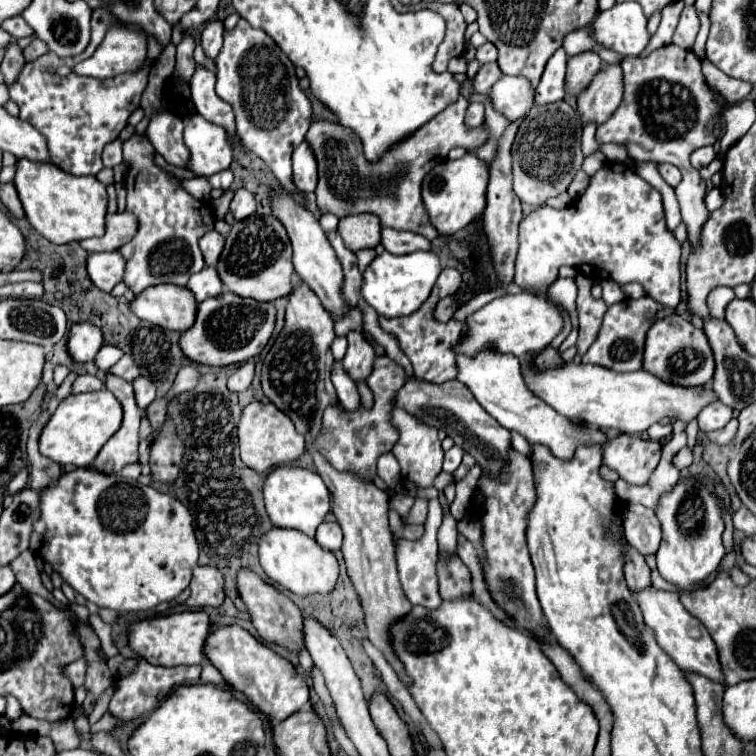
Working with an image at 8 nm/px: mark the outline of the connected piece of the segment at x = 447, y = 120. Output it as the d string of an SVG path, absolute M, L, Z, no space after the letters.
M464 96L458 98L458 102L450 104L442 114L438 114L434 120L428 122L428 126L422 126L418 134L412 134L382 162L382 166L370 166L366 158L362 158L362 144L350 130L342 130L336 122L312 122L306 138L312 142L314 154L318 158L318 188L316 188L316 202L320 212L332 212L338 218L358 212L374 212L382 226L390 226L396 230L410 230L416 234L422 234L428 240L434 240L438 236L436 228L430 222L430 216L422 204L422 180L426 172L436 162L446 160L448 152L456 146L462 146L466 150L476 150L486 142L488 130L484 126L478 128L466 128L464 126L464 108L468 108L468 100Z

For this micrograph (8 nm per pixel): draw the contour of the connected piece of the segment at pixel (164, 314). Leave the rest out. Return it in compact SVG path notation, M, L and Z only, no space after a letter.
M174 284L150 286L130 302L130 310L140 320L178 332L184 332L194 324L196 306L198 302L194 302L190 290Z

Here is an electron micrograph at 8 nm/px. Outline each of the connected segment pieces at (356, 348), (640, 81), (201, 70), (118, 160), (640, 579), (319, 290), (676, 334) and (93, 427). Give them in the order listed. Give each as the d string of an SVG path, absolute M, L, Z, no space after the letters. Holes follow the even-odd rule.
M352 330L348 336L348 352L344 356L344 368L354 380L366 380L372 370L372 360L374 360L374 348L366 342L364 334Z
M676 44L662 46L650 52L644 58L622 60L624 70L624 98L618 110L598 126L596 140L598 144L616 142L628 148L628 154L636 160L668 162L680 168L682 184L676 186L676 198L680 202L682 222L688 226L688 240L692 246L698 246L698 234L702 222L708 218L708 208L704 204L706 182L700 178L700 172L690 164L690 154L696 148L716 144L722 136L722 104L724 100L714 94L708 86L700 58L692 50L684 50ZM712 122L712 132L706 132L706 124Z
M196 66L196 72L190 78L190 88L192 88L192 100L196 104L198 114L208 118L214 124L224 126L230 136L236 136L232 106L226 104L216 94L214 86L216 86L216 76L210 70L206 70L204 66Z
M114 140L110 142L106 148L104 148L104 154L102 154L102 160L104 160L104 166L106 168L114 168L118 164L122 164L122 140Z
M628 544L626 546L626 566L624 566L624 574L626 574L626 582L628 588L632 592L638 592L642 588L652 586L652 578L650 578L650 568L646 564L646 560Z
M274 186L268 188L270 190L270 208L272 214L284 224L294 256L294 270L296 274L318 294L318 298L322 300L322 304L326 306L326 310L330 310L330 314L334 314L334 318L346 316L348 308L346 302L342 298L342 266L334 254L334 248L330 246L324 230L318 224L318 218L306 210L302 204L298 204L290 194L282 194L278 190L274 190Z
M672 316L668 320L658 320L650 330L646 338L646 354L644 354L644 370L652 372L654 376L662 378L664 382L674 382L680 386L702 386L708 384L714 376L714 354L708 344L708 338L702 328L694 328L690 320L676 320L678 316Z
M102 388L98 392L86 394L72 394L60 402L56 412L52 414L50 422L42 430L40 436L40 452L60 466L90 466L96 458L100 448L108 442L108 438L120 428L122 424L122 406L110 390Z

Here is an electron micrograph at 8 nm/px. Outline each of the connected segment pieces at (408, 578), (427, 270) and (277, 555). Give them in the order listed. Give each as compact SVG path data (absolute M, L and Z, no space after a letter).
M432 498L428 502L428 518L426 518L426 532L420 540L400 540L396 546L396 560L398 560L398 578L402 584L402 590L406 598L412 602L412 606L424 606L428 610L436 610L442 604L442 598L438 594L438 576L436 576L436 554L438 554L438 542L436 532L442 524L442 508L438 498Z
M416 250L412 254L396 256L390 252L382 252L372 260L372 264L364 272L364 286L362 296L364 300L382 316L396 318L396 316L410 316L414 314L424 300L430 296L432 286L440 274L440 260L434 252Z
M272 528L266 538L262 538L260 546L260 564L266 576L274 582L284 586L296 596L310 596L310 594L330 594L338 580L338 560L330 550L324 550L314 538L298 532L298 530L278 530Z

